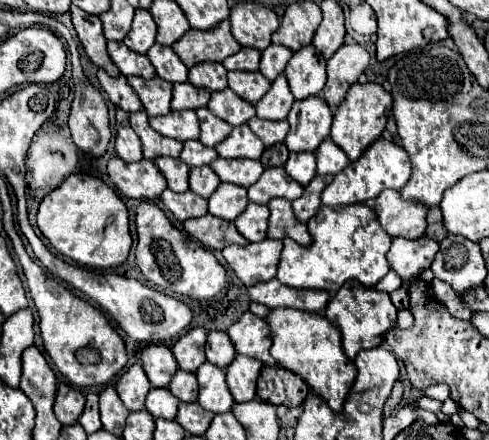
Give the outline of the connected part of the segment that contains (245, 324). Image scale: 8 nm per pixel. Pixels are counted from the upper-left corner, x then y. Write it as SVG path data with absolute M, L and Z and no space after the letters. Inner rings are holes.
M245 312L241 316L241 320L235 322L227 330L227 334L233 340L235 350L239 354L253 356L259 362L263 362L265 366L277 364L275 358L269 354L269 348L271 348L271 330L269 330L269 324L263 318L251 314L251 312Z

